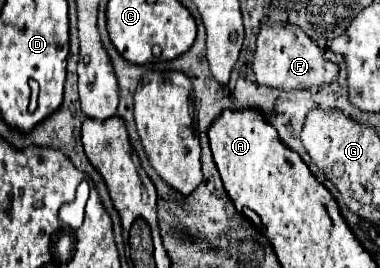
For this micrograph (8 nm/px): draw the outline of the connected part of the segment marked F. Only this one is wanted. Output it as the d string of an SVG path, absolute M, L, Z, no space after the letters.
M272 23L260 29L252 67L258 83L282 89L306 89L312 85L332 83L338 77L338 63L328 61L324 51L298 25L292 23Z

